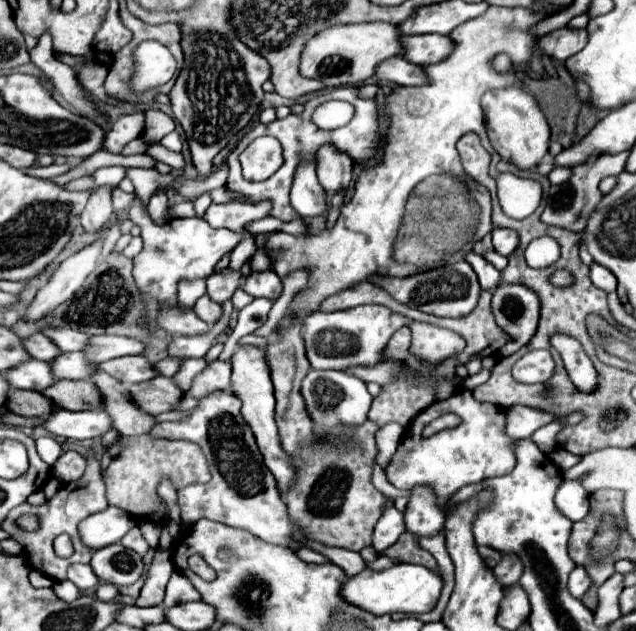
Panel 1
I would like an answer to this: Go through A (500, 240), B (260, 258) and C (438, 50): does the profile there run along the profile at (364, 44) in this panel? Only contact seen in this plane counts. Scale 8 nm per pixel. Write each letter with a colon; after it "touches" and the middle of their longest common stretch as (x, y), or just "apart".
A: apart
B: apart
C: touches (402, 46)

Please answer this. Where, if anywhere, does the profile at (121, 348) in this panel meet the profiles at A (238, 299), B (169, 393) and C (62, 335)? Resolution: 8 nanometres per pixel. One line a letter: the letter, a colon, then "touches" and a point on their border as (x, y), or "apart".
A: apart
B: apart
C: touches (88, 343)

